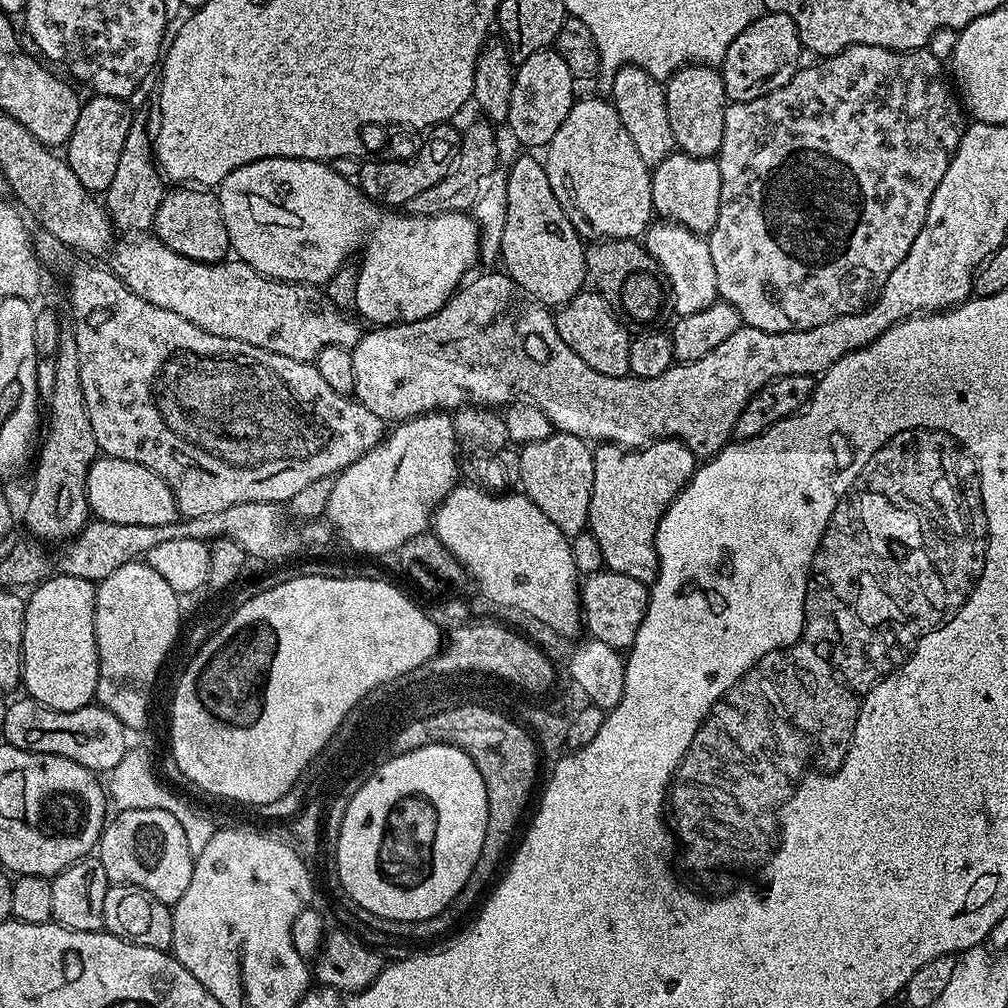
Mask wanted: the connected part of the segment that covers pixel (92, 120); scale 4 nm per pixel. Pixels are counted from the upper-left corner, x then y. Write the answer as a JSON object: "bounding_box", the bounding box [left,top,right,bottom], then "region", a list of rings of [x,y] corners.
{"bounding_box":[66,95,134,194],"region":[[[93,95],[91,99],[81,103],[78,122],[74,122],[74,134],[70,134],[66,145],[66,159],[86,191],[103,194],[114,179],[118,158],[122,158],[126,138],[133,132],[134,124],[128,100],[98,95]]]}

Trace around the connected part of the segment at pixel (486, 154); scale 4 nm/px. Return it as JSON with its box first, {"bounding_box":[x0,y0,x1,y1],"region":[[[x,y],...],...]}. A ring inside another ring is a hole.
{"bounding_box":[406,118,500,216],"region":[[[480,118],[477,124],[463,129],[460,138],[460,153],[456,161],[450,166],[446,178],[438,182],[430,190],[422,190],[418,198],[410,198],[406,206],[407,215],[410,216],[437,216],[447,212],[468,212],[475,209],[482,190],[497,175],[500,164],[500,144],[496,141],[496,132],[489,121]]]}

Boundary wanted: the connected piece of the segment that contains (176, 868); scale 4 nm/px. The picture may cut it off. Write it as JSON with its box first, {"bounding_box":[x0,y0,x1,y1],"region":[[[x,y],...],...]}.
{"bounding_box":[98,809,194,906],"region":[[[122,809],[104,825],[98,858],[112,884],[133,884],[175,906],[190,886],[194,857],[186,842],[186,833],[173,814],[158,809]]]}

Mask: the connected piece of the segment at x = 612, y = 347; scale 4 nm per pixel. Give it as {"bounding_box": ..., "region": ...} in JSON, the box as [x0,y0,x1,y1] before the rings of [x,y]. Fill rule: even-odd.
{"bounding_box":[555,290,632,376],"region":[[[581,290],[574,299],[555,313],[556,329],[562,334],[562,342],[598,374],[627,376],[630,373],[630,346],[632,340],[612,307],[595,290]]]}

